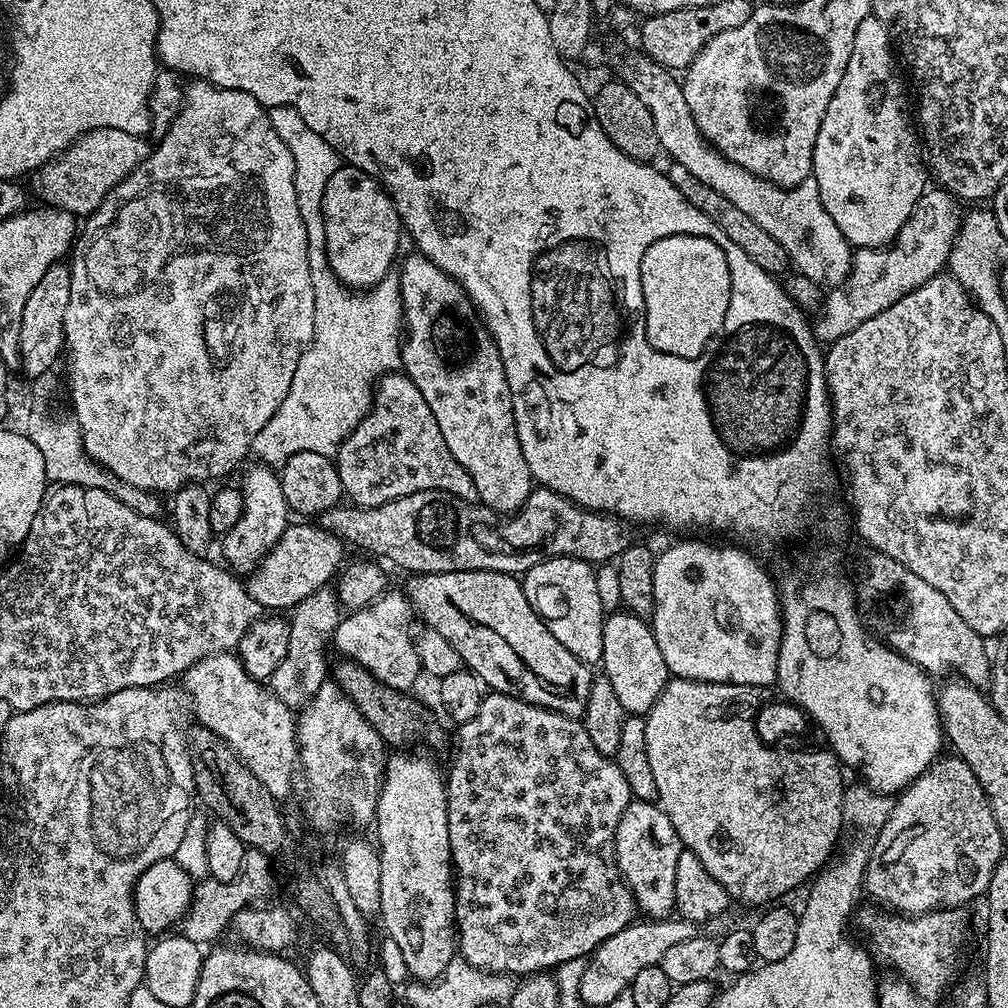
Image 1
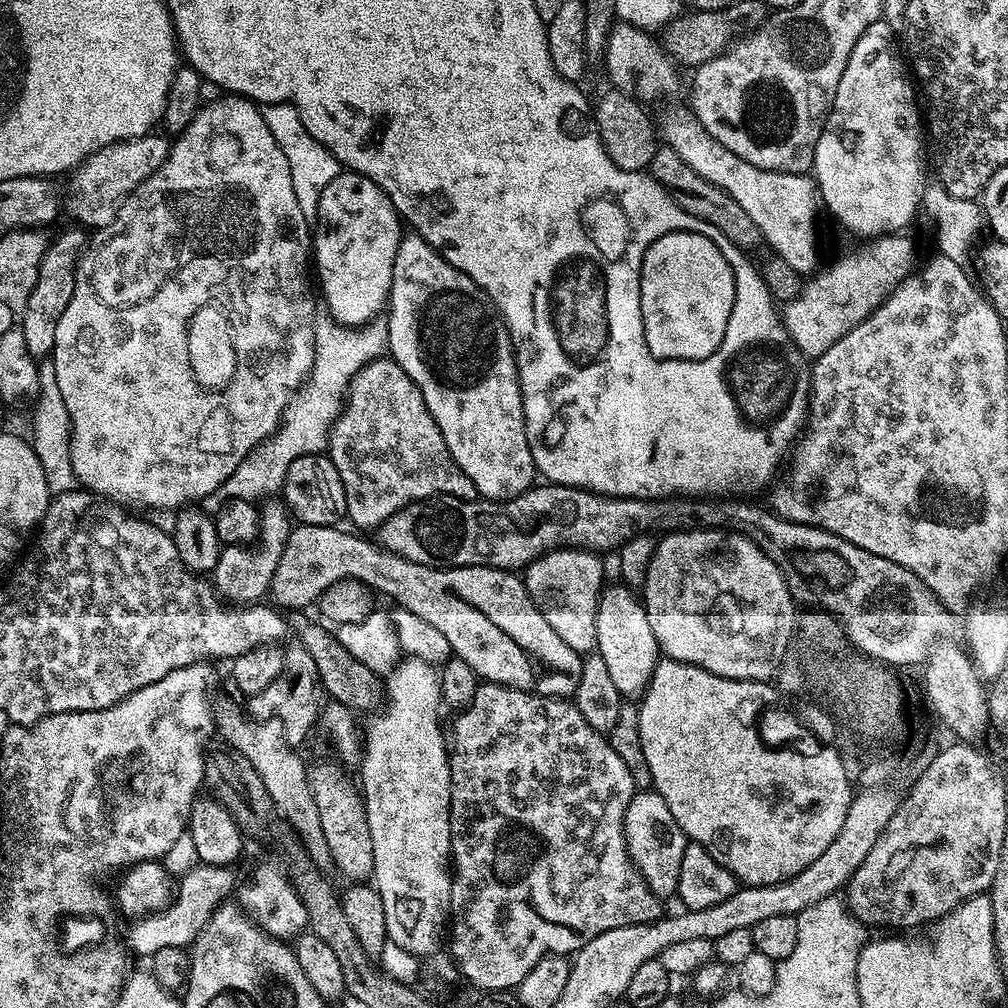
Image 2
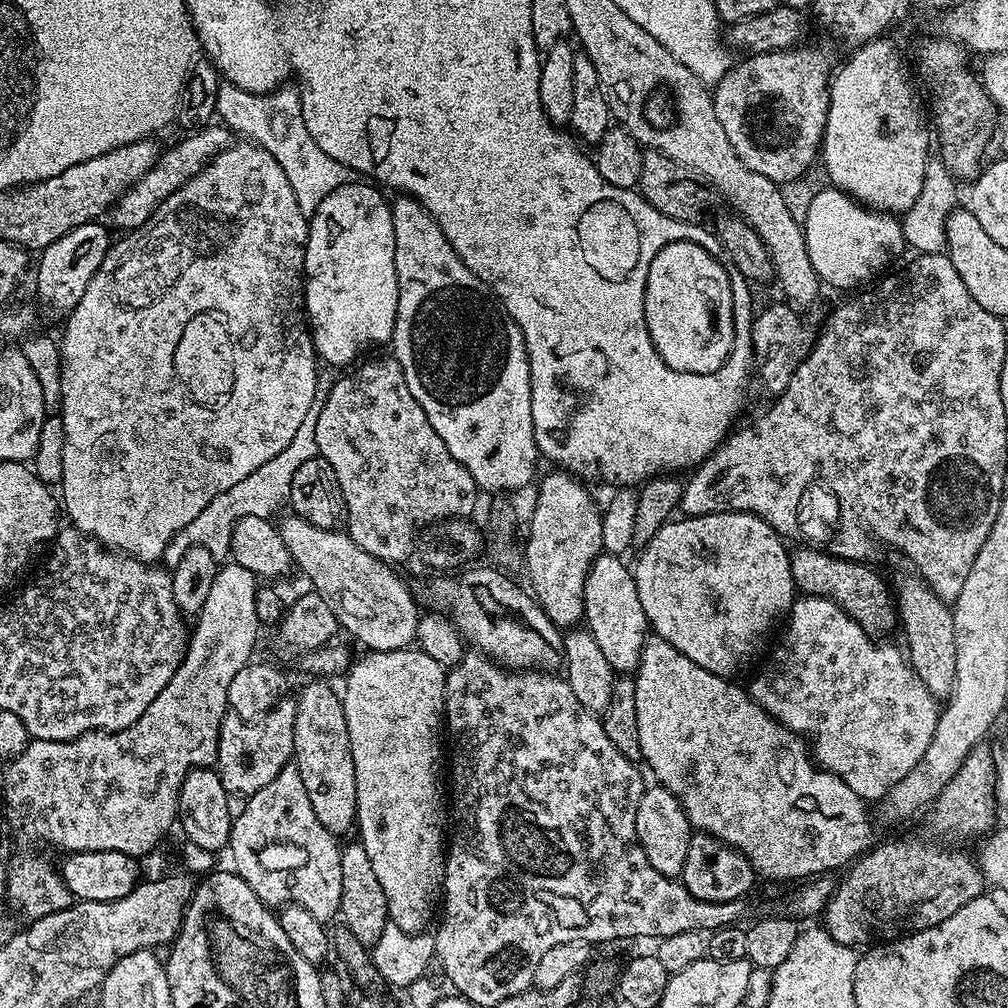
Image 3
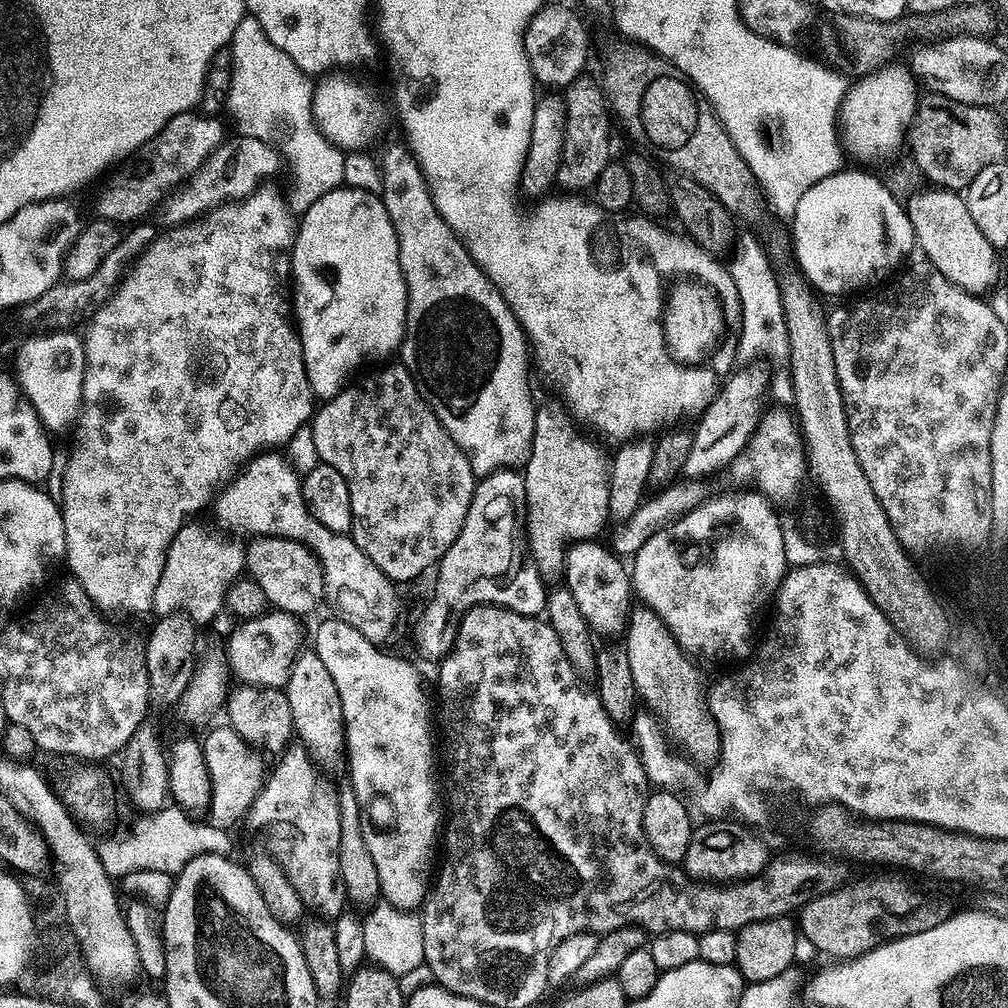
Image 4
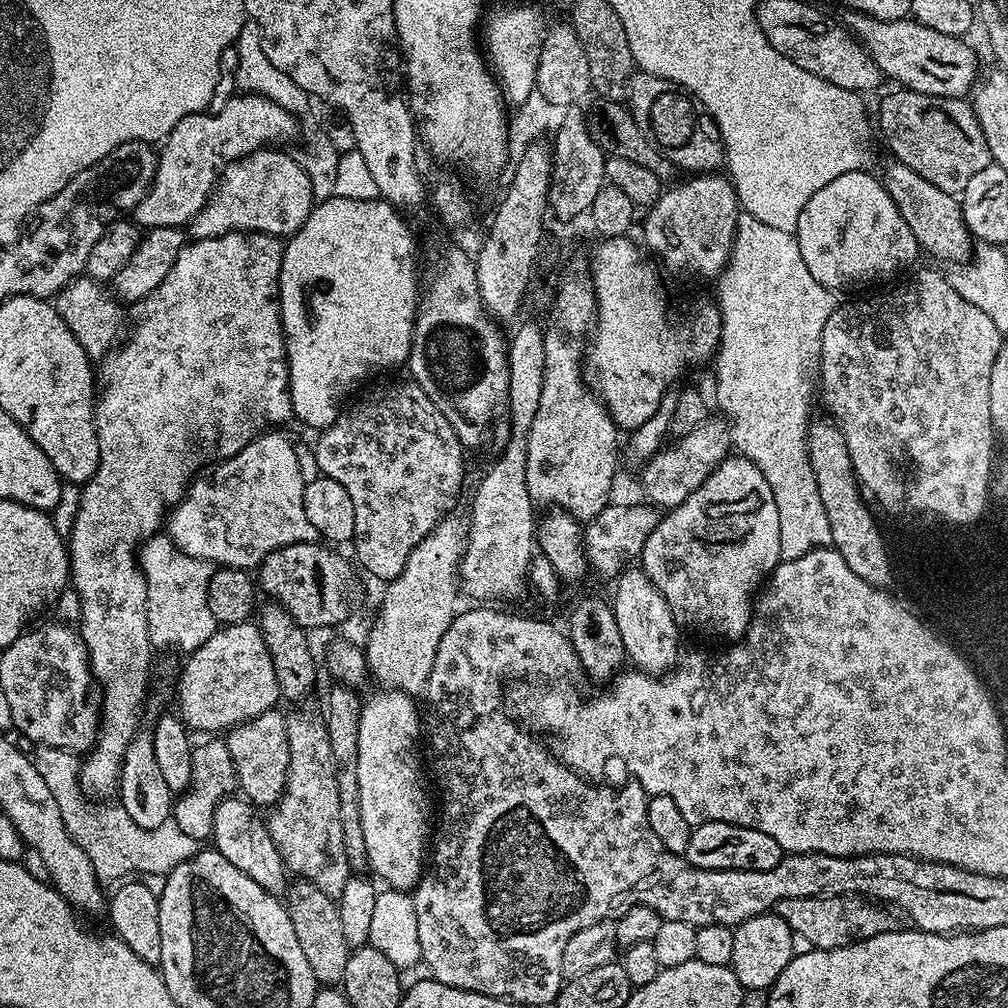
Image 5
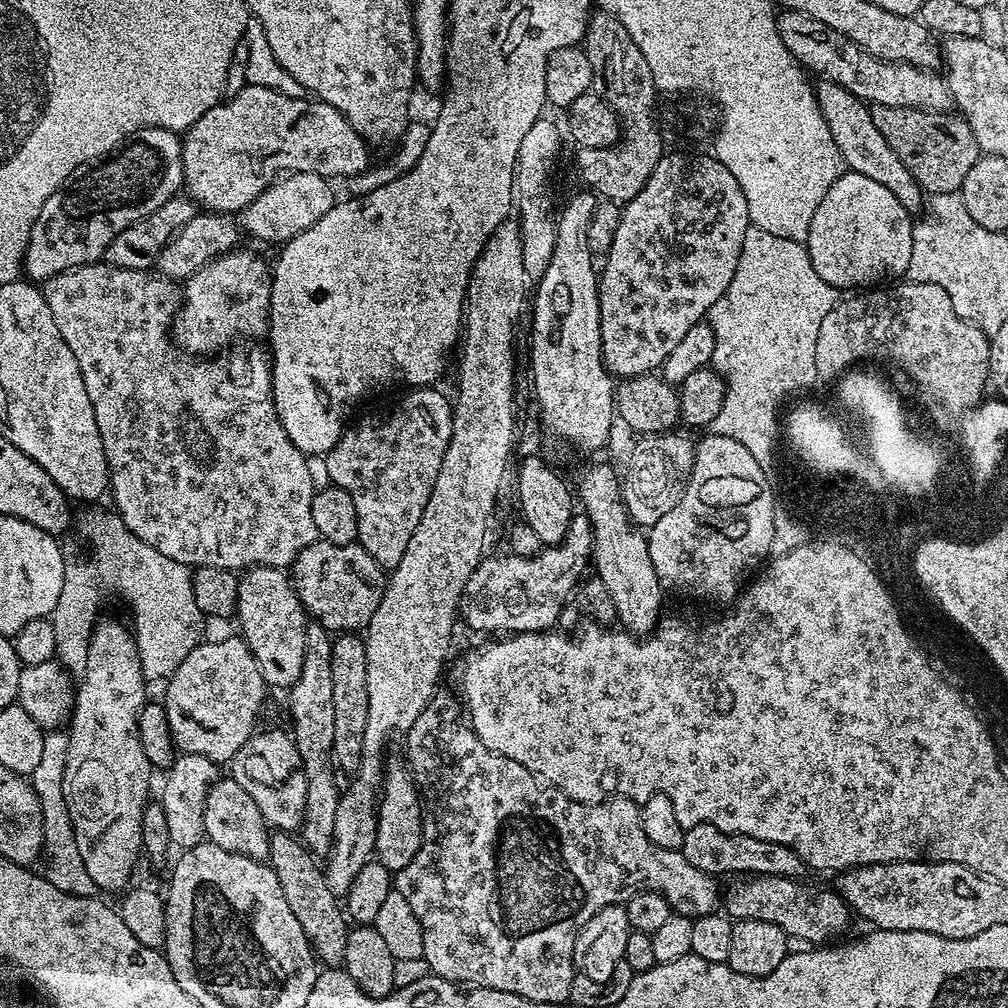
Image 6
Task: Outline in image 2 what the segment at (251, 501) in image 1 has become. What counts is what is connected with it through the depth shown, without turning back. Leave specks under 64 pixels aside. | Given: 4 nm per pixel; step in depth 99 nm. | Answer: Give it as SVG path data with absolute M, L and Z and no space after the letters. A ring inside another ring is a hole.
M279 503L277 504L272 504L268 509L266 507L263 509L260 518L258 547L255 550L249 550L239 544L229 544L221 547L216 569L210 573L210 580L214 585L215 591L225 601L232 600L228 602L233 605L252 606L257 603L255 600L260 600L263 596L267 597L269 595L274 570L278 570L282 550L286 546L288 535L291 534L294 527L289 513ZM256 550L257 552L252 552Z

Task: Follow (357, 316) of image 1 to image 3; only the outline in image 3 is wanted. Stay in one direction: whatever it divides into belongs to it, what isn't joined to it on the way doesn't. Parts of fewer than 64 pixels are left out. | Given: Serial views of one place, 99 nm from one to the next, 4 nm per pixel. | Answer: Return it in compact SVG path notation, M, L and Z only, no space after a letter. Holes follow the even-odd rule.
M227 82L220 85L218 116L222 124L233 133L247 138L253 144L259 144L286 170L286 178L294 189L294 198L298 198L298 210L311 214L322 206L322 198L338 186L349 183L350 170L342 162L330 158L314 138L310 138L310 130L306 130L306 122L302 118L302 102L299 91L295 87L281 86L272 92L247 92ZM312 404L306 418L302 418L302 426L298 426L298 434L294 434L294 438L290 438L290 446L286 446L286 450L282 450L282 454L278 454L274 458L270 458L270 462L258 466L258 470L254 470L254 474L246 474L246 478L242 478L242 482L238 482L238 486L230 486L230 490L218 494L218 498L214 498L214 502L210 502L210 506L206 506L206 510L202 510L202 514L198 514L198 518L194 518L194 522L187 524L180 531L180 540L176 540L176 544L169 542L172 545L172 560L180 560L188 548L205 548L217 558L227 557L232 551L232 531L237 520L247 516L275 517L276 510L288 504L290 482L294 482L294 474L297 472L298 466L302 466L302 462L310 462L310 458L314 458L318 454L316 451L316 423L319 413L320 404Z

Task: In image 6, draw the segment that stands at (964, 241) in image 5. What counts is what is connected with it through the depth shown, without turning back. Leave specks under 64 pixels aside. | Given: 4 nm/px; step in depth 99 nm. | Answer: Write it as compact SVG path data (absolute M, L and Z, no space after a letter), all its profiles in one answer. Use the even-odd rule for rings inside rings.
M821 79L819 83L814 88L816 101L822 110L822 118L826 118L826 126L830 126L830 138L834 138L834 146L838 146L845 165L851 171L866 174L866 178L871 178L873 182L886 186L886 190L890 190L890 194L894 194L894 198L898 198L898 202L902 202L902 206L907 208L909 213L919 213L922 208L920 184L911 176L898 155L894 154L887 145L878 127L874 126L871 107L854 94L850 94L850 90L834 82Z

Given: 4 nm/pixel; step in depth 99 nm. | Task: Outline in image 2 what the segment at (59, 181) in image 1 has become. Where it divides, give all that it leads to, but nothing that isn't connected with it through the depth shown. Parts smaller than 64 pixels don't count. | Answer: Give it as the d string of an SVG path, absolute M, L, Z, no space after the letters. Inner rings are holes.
M152 132L138 139L124 140L122 143L104 147L77 168L74 174L76 192L72 212L79 225L90 230L99 230L110 225L137 187L164 165L172 144L167 135L164 137L157 134Z

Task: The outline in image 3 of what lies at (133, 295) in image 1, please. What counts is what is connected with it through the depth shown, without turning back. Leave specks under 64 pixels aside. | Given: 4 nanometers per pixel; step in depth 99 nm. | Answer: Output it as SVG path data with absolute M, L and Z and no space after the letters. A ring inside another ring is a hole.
M234 142L228 149L224 149L212 157L201 171L190 177L181 188L166 197L144 225L140 225L132 231L125 231L121 235L124 237L117 244L115 241L109 247L106 258L102 258L102 266L98 266L98 270L90 278L86 292L82 294L78 306L74 306L72 311L67 313L68 325L64 328L64 340L59 341L61 392L58 411L61 412L60 420L64 423L64 453L60 456L60 492L58 488L58 496L62 501L63 511L65 508L69 518L72 519L69 520L71 527L78 529L85 536L92 537L97 544L109 550L119 550L125 556L133 556L135 560L159 561L171 539L187 524L194 522L194 518L198 518L198 514L202 514L202 510L206 510L206 506L210 506L210 502L214 502L214 498L218 498L218 494L230 490L230 486L238 486L238 482L242 482L242 478L246 478L246 474L254 474L254 470L258 470L258 466L270 462L270 458L282 454L282 450L286 450L286 446L290 446L290 438L294 438L294 434L298 434L298 426L302 426L302 418L306 418L310 406L317 403L318 400L318 396L316 397L318 357L316 347L312 345L312 334L304 310L304 251L308 241L308 221L309 217L306 213L298 210L298 198L294 198L294 189L291 188L290 182L286 178L286 170L282 170L282 166L278 166L274 154L270 154L259 144Z

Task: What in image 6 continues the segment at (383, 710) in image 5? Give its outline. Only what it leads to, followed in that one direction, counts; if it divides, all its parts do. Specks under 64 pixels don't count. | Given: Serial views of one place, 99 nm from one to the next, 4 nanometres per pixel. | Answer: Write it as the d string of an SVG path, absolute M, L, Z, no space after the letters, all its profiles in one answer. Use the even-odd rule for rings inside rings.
M403 763L387 765L382 777L382 791L378 797L376 814L376 851L375 859L388 868L404 868L418 854L424 837L424 813L422 801L415 779Z

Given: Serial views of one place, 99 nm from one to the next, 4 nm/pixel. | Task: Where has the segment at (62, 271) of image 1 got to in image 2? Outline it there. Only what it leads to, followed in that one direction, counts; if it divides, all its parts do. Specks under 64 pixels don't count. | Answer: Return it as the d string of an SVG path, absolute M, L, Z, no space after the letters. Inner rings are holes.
M73 227L66 229L57 240L53 239L49 243L38 270L38 282L34 282L34 290L30 290L30 302L26 302L22 330L26 338L26 350L33 358L44 358L51 353L54 347L54 330L58 330L58 318L62 318L66 306L70 306L70 298L74 294L76 267L86 244L86 232L83 227Z

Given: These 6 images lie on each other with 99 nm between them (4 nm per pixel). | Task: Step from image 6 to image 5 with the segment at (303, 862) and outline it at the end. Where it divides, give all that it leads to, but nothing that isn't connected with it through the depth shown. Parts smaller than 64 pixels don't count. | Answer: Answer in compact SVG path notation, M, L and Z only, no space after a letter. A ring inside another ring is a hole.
M303 878L293 879L289 883L286 889L287 896L286 907L290 914L290 922L294 926L294 935L298 937L298 947L310 966L310 974L314 974L317 985L343 985L350 949L346 942L346 934L342 934L337 901L331 896L322 894L318 886Z

